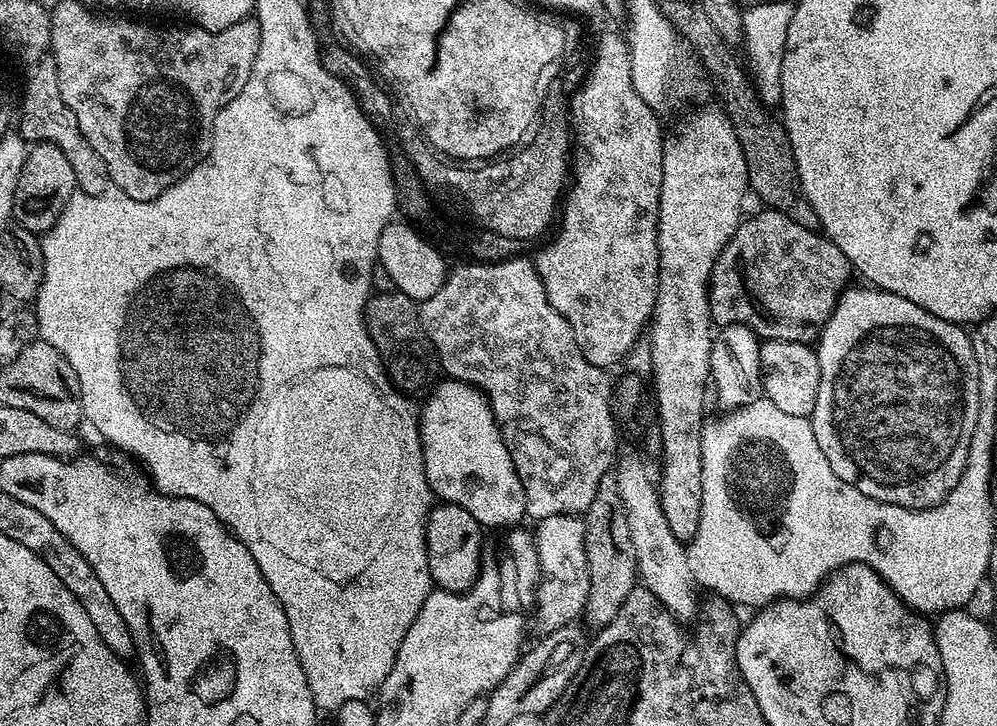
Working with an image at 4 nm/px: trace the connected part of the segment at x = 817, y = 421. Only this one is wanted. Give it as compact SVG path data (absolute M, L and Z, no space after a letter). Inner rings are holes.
M872 286L863 287L851 287L841 295L832 317L828 319L818 337L816 357L820 363L820 385L818 398L814 402L814 410L810 417L814 438L818 438L818 446L822 446L822 454L826 454L826 462L830 462L830 470L834 470L838 478L854 482L856 488L862 490L862 494L903 508L934 508L946 499L950 490L954 490L954 486L958 486L962 478L962 470L968 461L970 434L974 434L974 422L978 418L980 379L978 362L974 358L972 349L972 337L961 325L946 322L922 310L922 306L914 306L914 302L898 294L882 292Z

